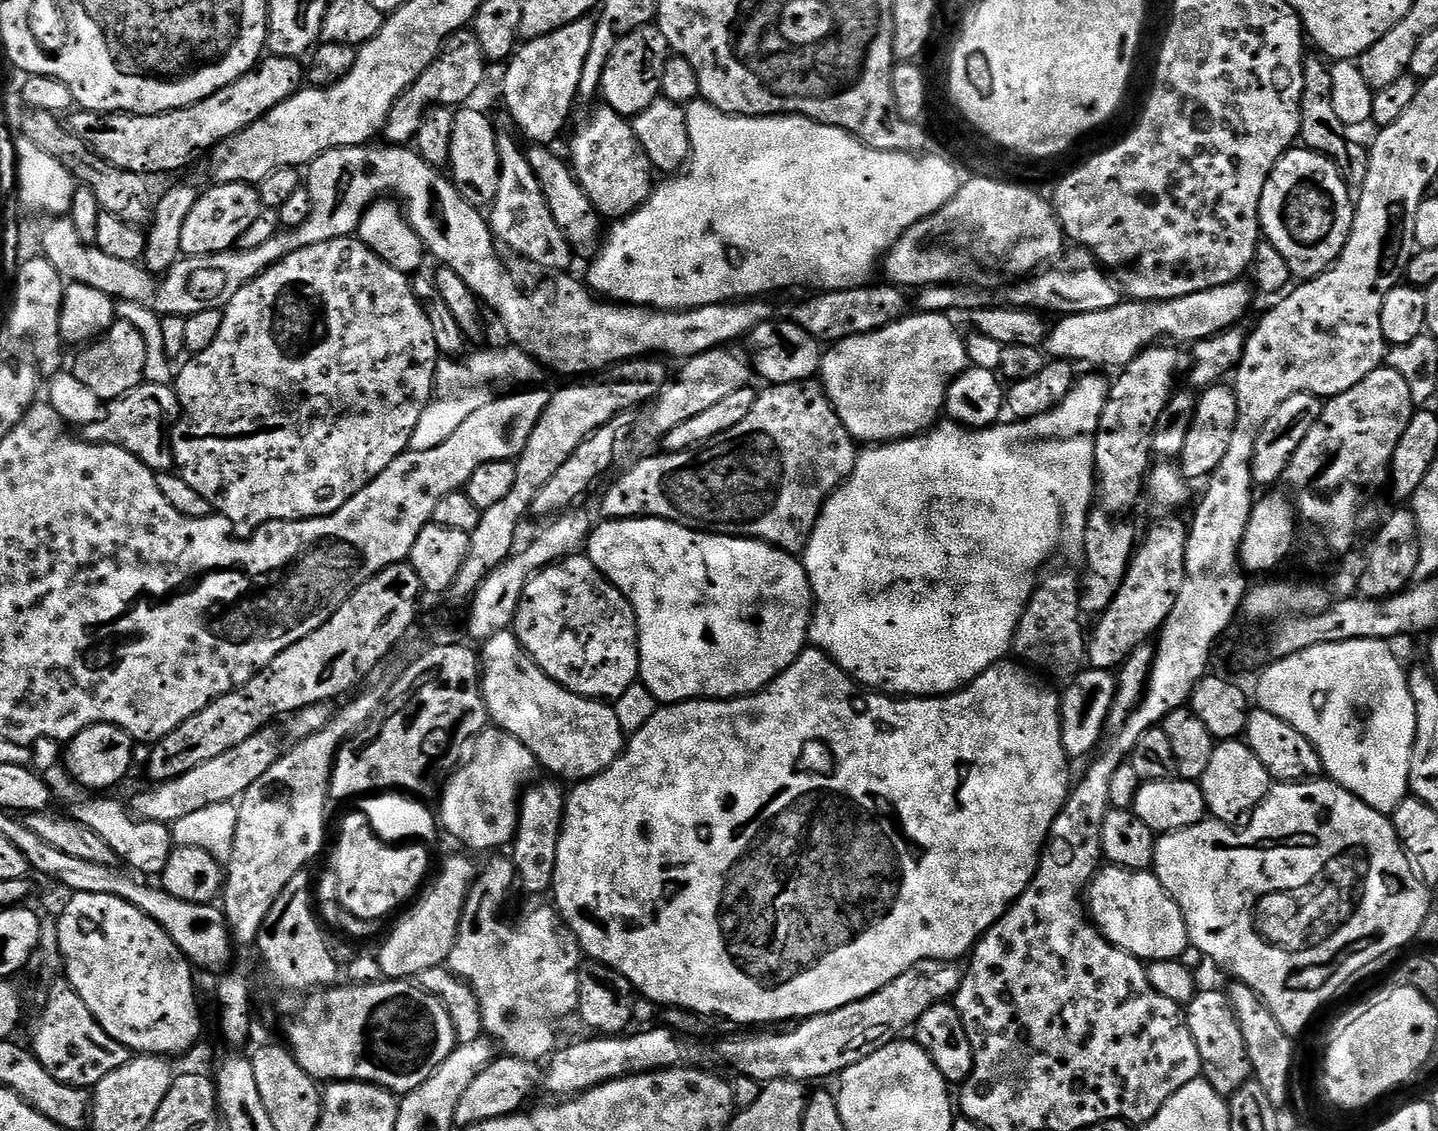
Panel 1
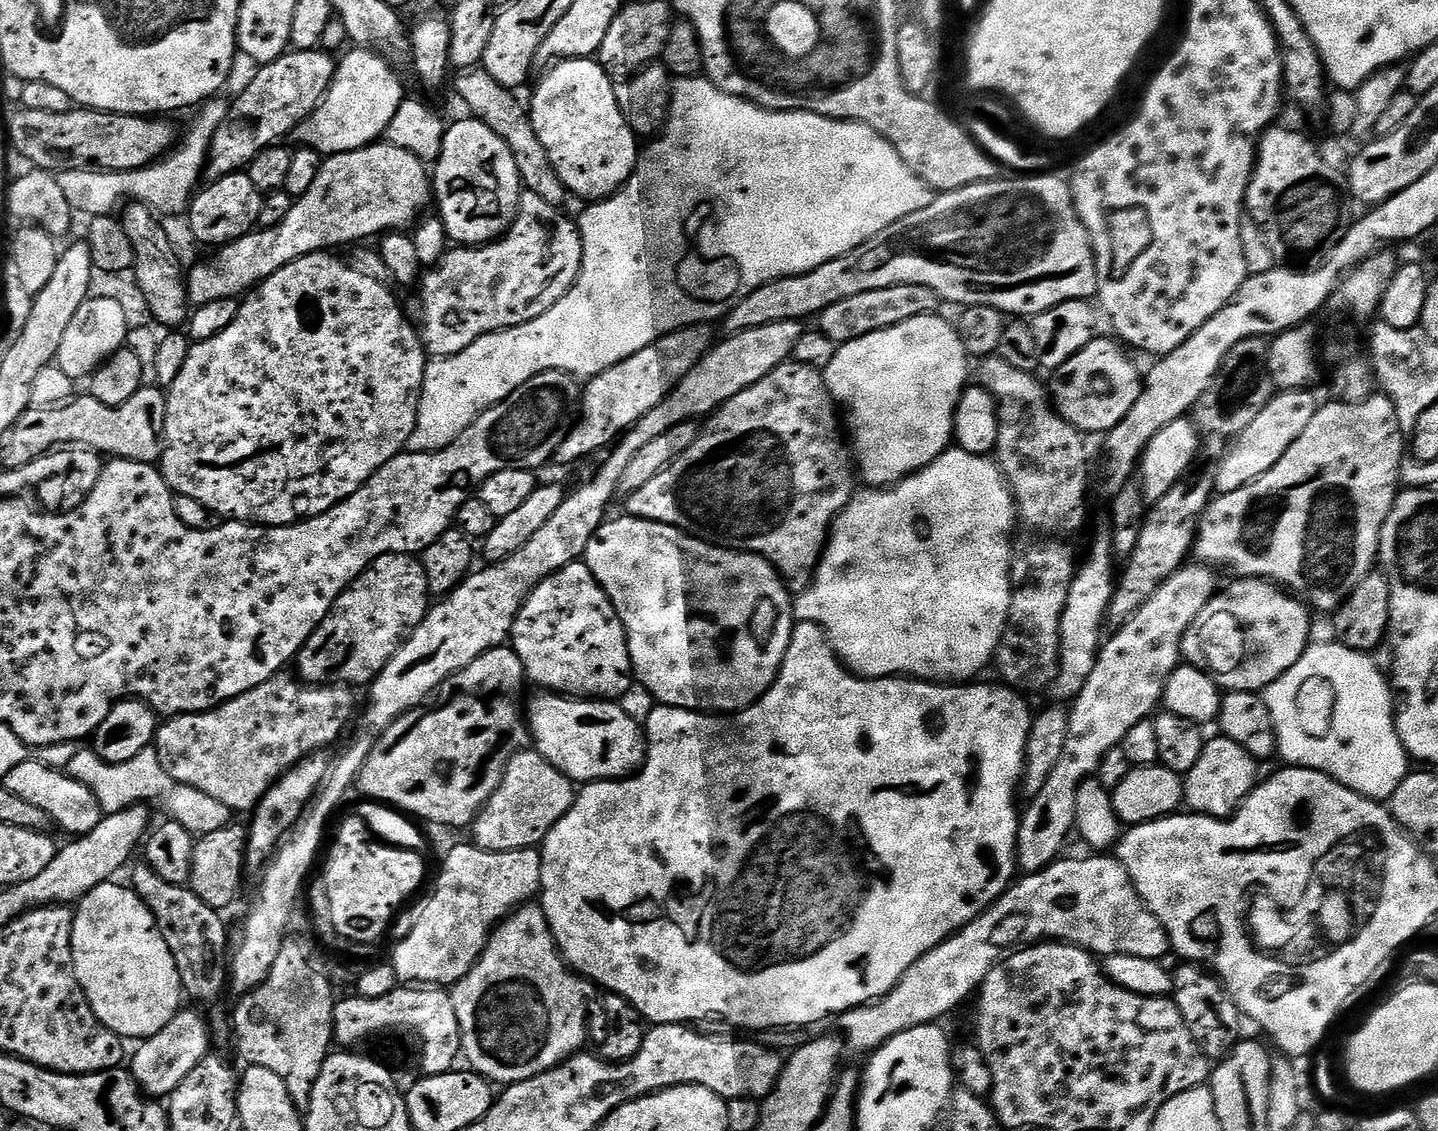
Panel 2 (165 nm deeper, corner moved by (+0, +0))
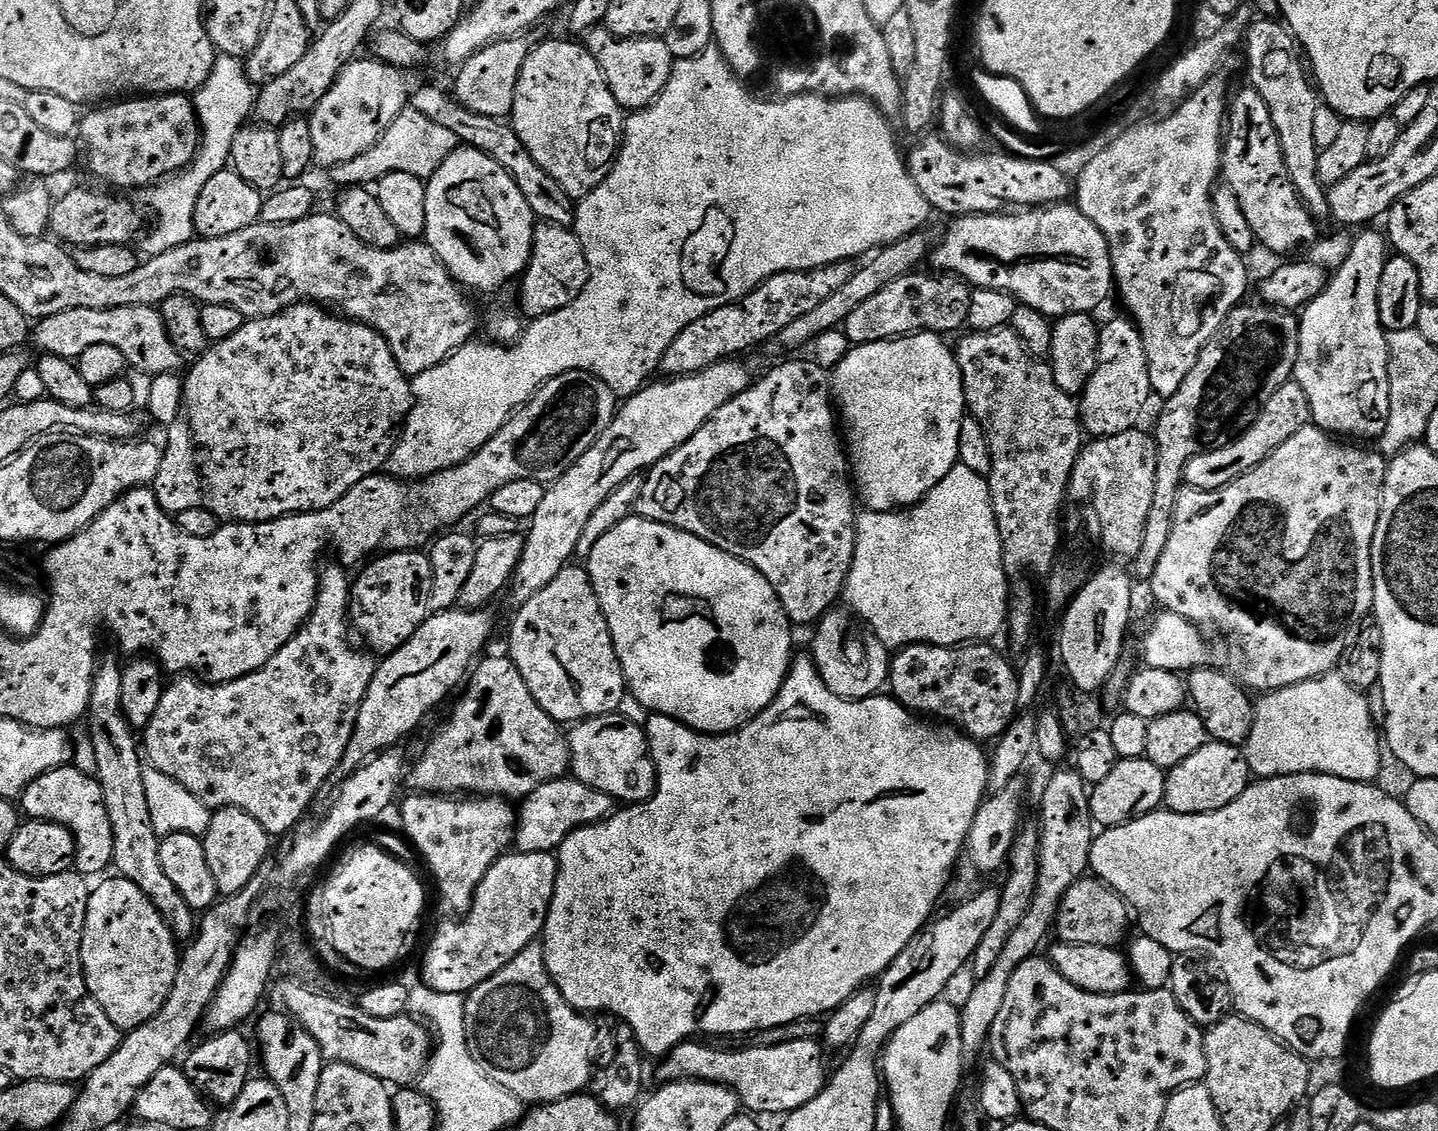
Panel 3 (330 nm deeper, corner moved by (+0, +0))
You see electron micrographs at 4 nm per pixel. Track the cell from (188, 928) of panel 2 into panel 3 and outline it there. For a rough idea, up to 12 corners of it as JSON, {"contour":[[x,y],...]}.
{"contour":[[121,661],[96,665],[86,717],[112,862],[177,941],[198,912],[162,870]]}

